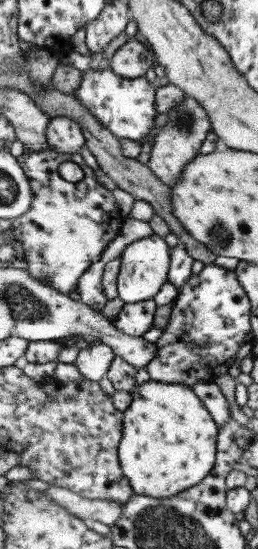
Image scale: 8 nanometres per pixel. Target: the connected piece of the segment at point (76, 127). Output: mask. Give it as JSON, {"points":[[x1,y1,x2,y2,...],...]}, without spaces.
{"points":[[66,116,51,119,47,128,47,141,53,150,69,158,78,157,80,151,88,147,81,125]]}

